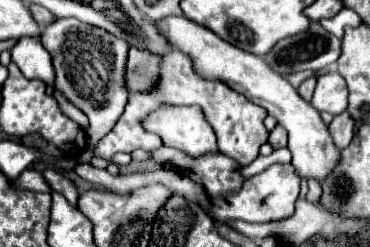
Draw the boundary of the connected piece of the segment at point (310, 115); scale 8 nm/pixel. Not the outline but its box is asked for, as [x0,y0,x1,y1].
[158,16,340,180]

